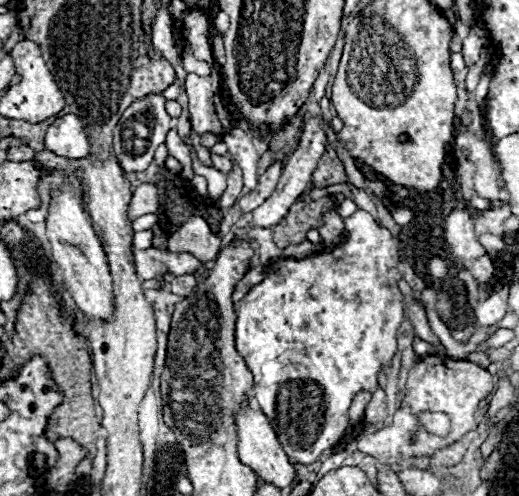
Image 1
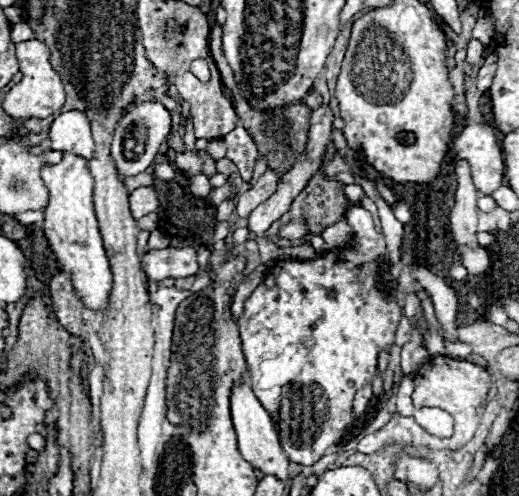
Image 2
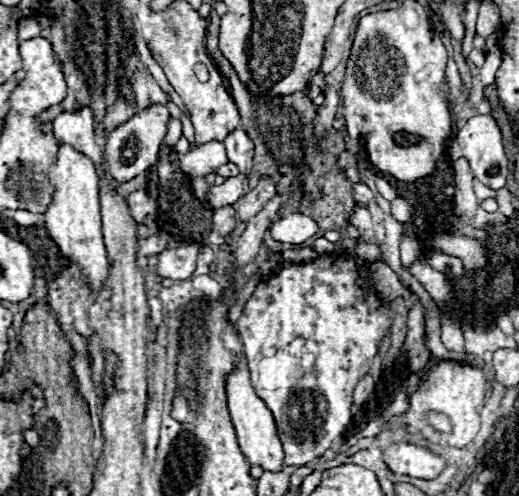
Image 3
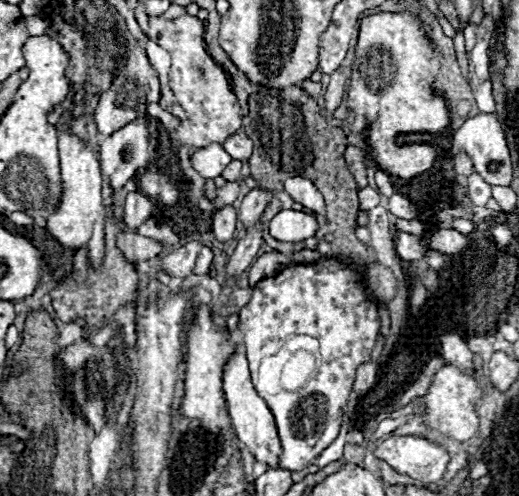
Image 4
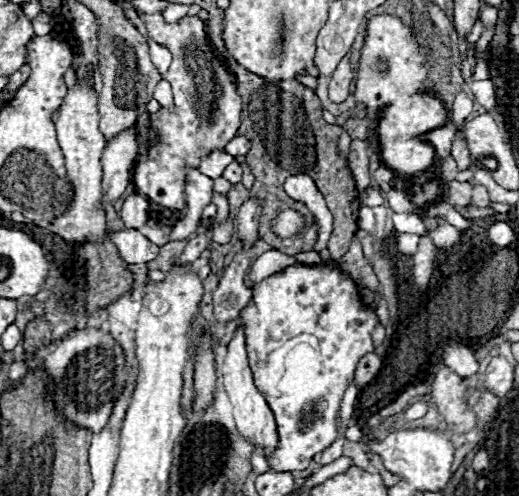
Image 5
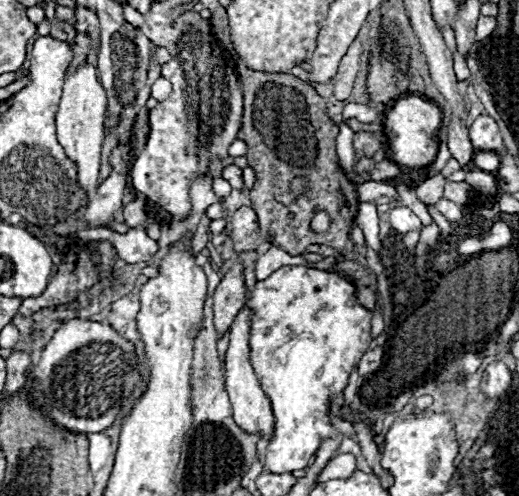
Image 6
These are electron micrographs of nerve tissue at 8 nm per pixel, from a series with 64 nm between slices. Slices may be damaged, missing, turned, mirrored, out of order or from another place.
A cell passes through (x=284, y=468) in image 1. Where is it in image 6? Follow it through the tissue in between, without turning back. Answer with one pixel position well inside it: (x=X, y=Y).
(x=253, y=412)

